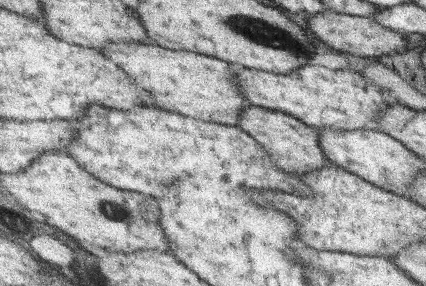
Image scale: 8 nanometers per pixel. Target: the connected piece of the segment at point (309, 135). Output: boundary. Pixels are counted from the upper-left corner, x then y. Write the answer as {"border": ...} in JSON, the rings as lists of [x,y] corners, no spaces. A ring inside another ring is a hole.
{"border":[[[250,105],[240,116],[237,127],[254,136],[269,152],[269,158],[281,169],[303,175],[321,170],[329,163],[320,143],[320,132],[315,127],[289,113]]]}

